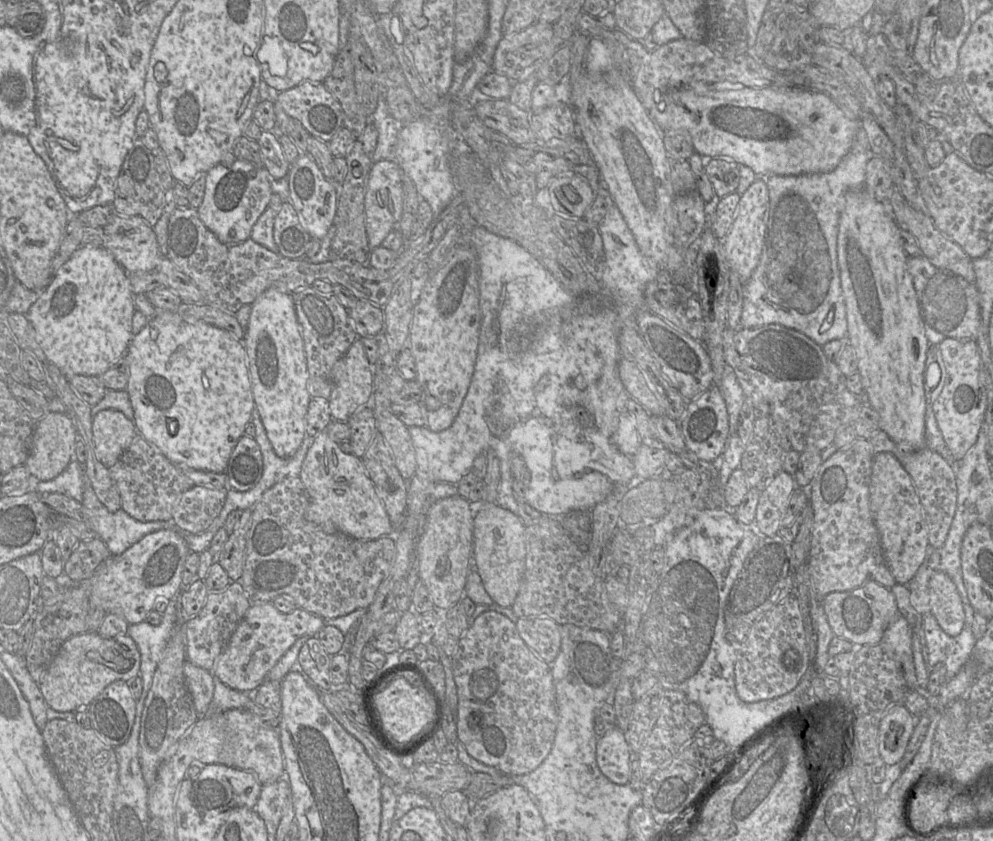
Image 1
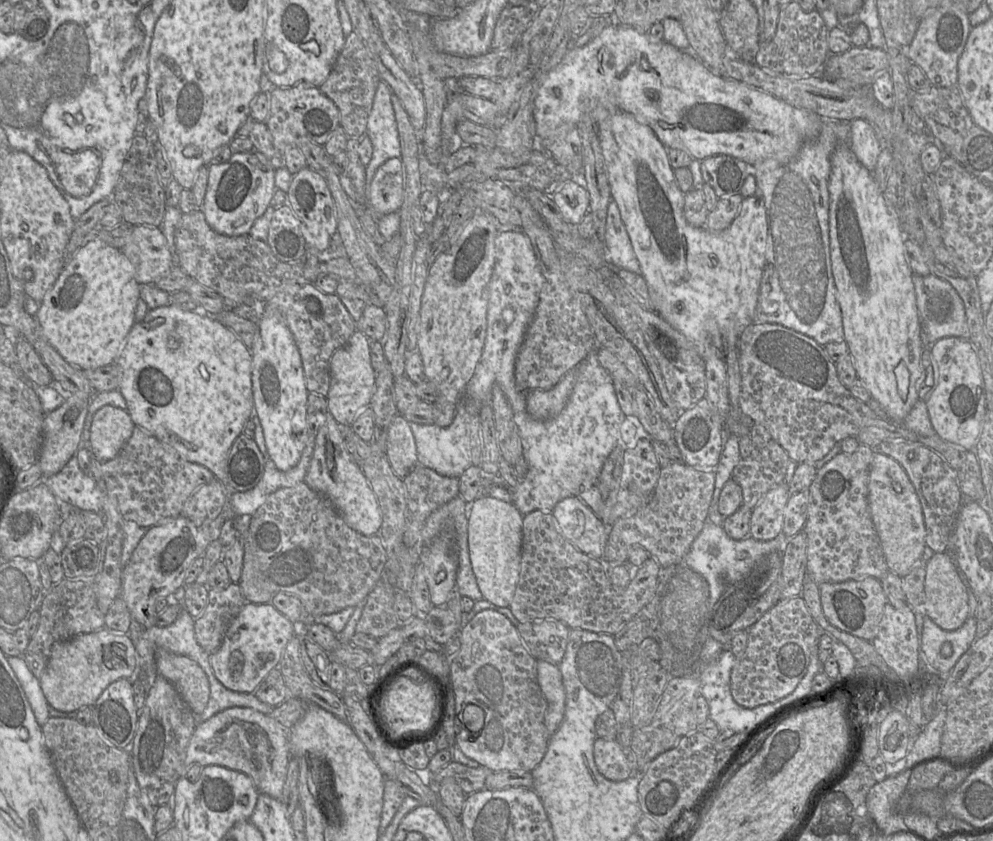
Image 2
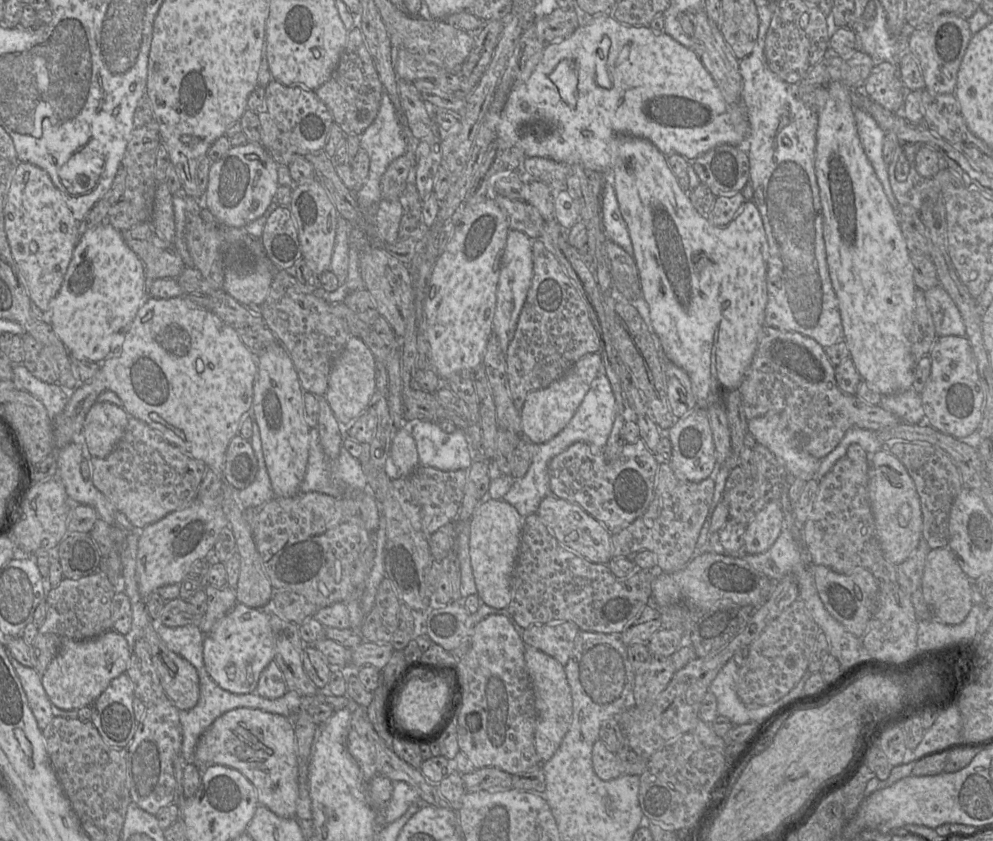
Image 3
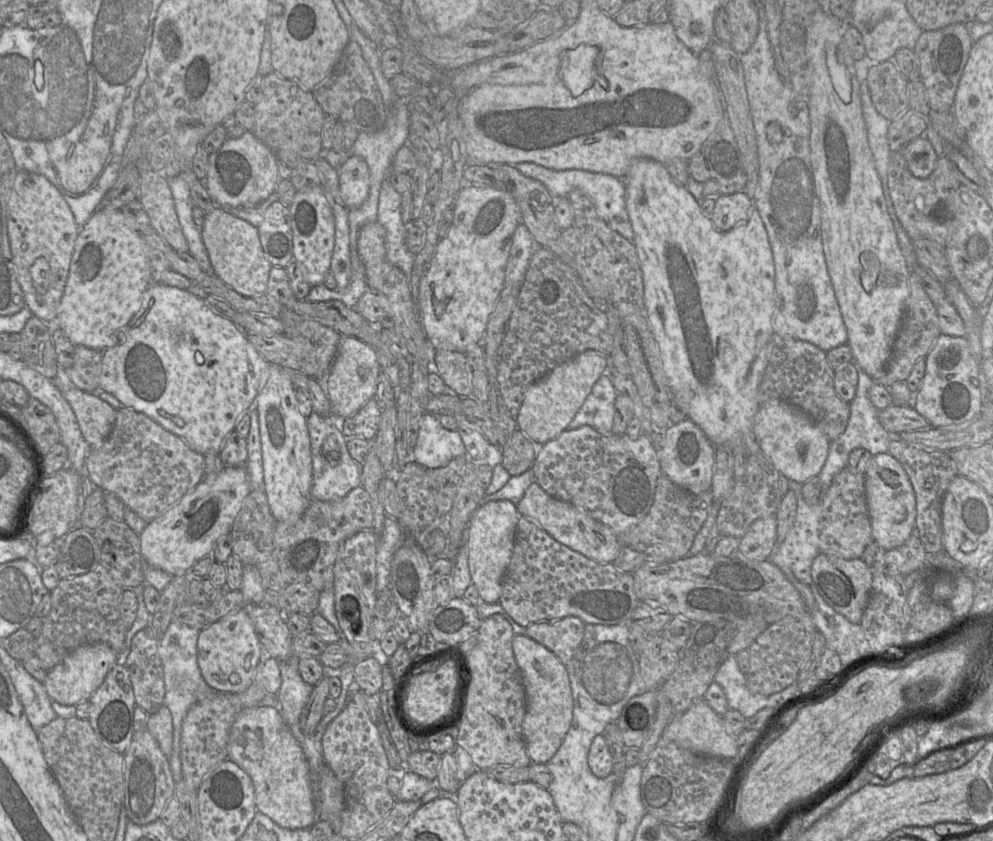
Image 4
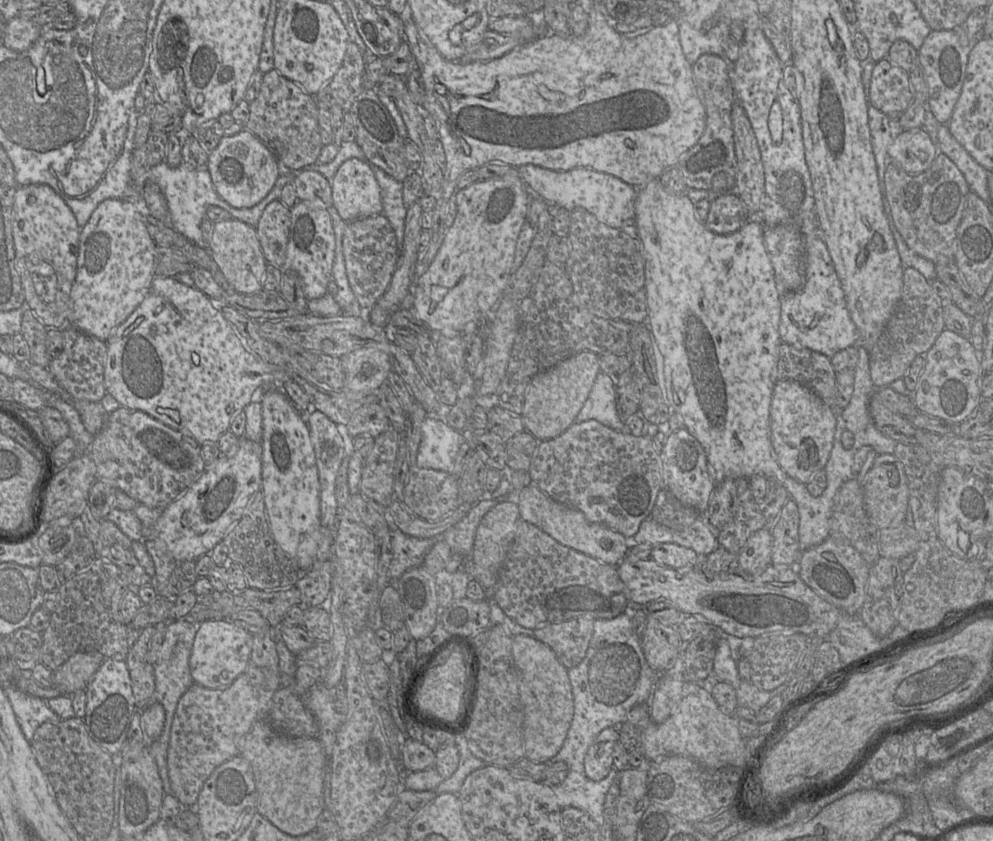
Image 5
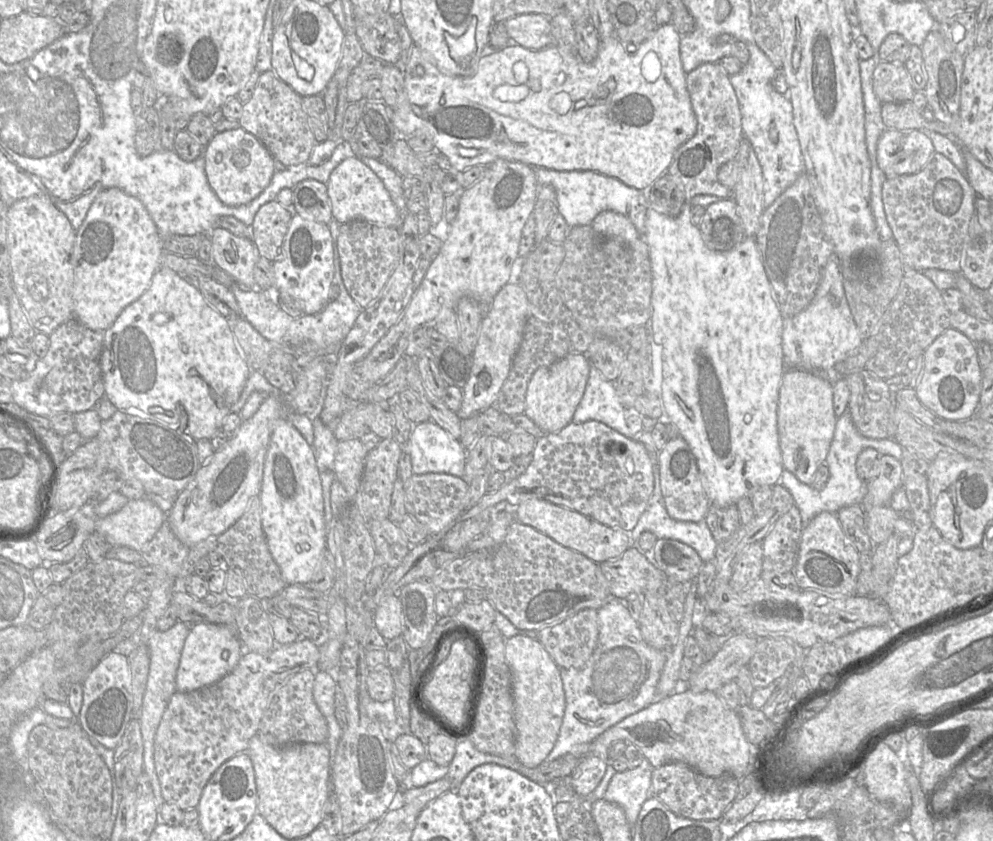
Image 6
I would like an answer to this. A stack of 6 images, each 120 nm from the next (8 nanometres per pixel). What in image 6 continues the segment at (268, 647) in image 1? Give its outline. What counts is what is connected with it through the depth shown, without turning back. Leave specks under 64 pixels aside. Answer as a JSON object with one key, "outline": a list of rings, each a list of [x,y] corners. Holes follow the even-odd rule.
{"outline":[[[207,622],[190,626],[176,672],[176,691],[191,692],[209,686],[235,668],[245,649],[231,626]]]}

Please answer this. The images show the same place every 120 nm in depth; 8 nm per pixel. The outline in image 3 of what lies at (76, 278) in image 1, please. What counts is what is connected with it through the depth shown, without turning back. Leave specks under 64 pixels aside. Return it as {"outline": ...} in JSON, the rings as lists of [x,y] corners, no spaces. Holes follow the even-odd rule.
{"outline":[[[105,222],[79,237],[61,287],[51,300],[49,310],[44,312],[45,322],[52,326],[70,355],[80,360],[102,363],[120,355],[125,336],[145,298],[145,265],[127,246],[121,231]]]}

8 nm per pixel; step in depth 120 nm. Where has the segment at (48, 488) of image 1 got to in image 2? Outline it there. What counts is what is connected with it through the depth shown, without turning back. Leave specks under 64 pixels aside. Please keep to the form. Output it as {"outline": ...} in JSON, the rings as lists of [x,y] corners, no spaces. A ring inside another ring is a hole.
{"outline":[[[74,454],[67,464],[50,477],[42,478],[54,496],[77,509],[101,513],[104,505],[104,492],[91,475],[85,474]]]}

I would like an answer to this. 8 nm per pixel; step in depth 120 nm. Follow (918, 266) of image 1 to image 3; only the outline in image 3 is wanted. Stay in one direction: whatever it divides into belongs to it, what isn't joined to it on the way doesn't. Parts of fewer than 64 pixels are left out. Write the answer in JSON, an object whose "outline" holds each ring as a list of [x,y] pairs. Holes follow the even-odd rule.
{"outline":[[[937,285],[925,291],[924,296],[937,337],[965,337],[966,329],[959,310],[945,289]]]}

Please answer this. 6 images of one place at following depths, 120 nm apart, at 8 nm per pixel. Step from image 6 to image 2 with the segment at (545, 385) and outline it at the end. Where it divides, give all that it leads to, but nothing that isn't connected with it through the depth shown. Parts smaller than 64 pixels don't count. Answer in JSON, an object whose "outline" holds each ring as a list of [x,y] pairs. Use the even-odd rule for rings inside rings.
{"outline":[[[573,369],[550,389],[526,392],[526,410],[530,417],[538,421],[557,417],[568,404],[576,381],[577,369]]]}

